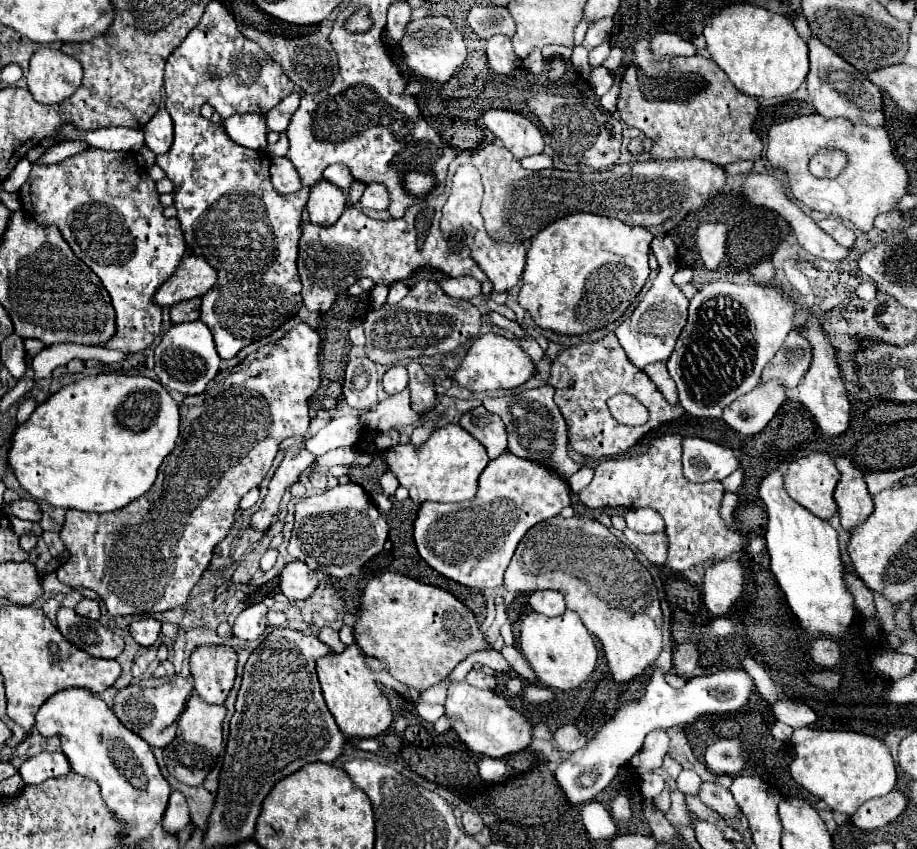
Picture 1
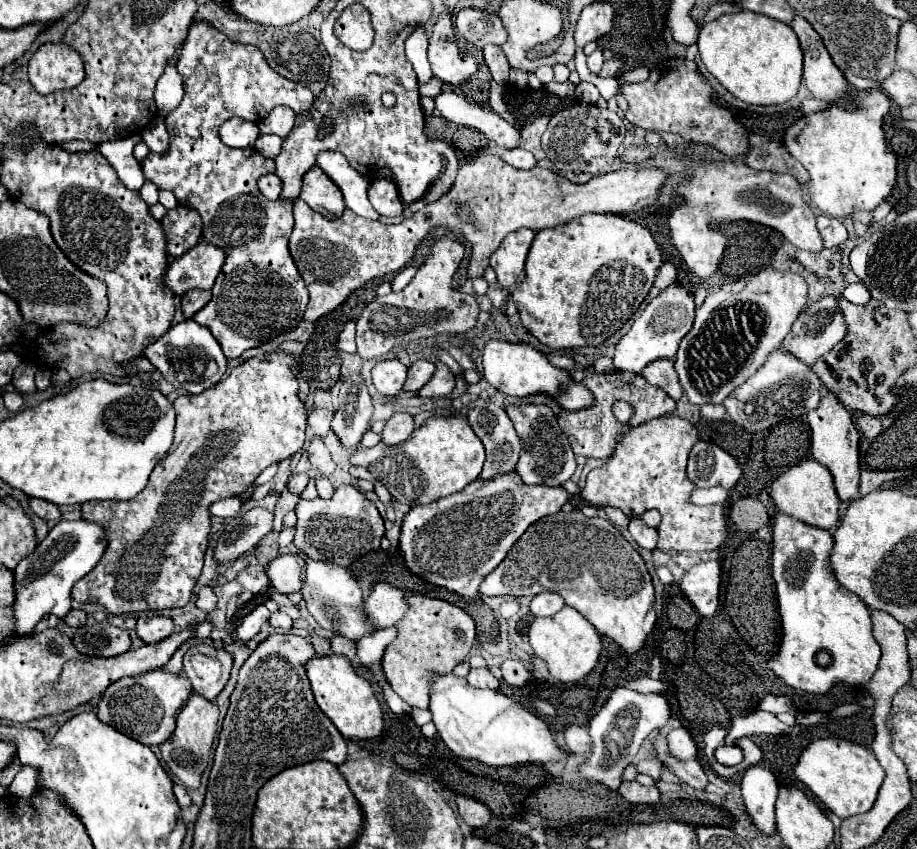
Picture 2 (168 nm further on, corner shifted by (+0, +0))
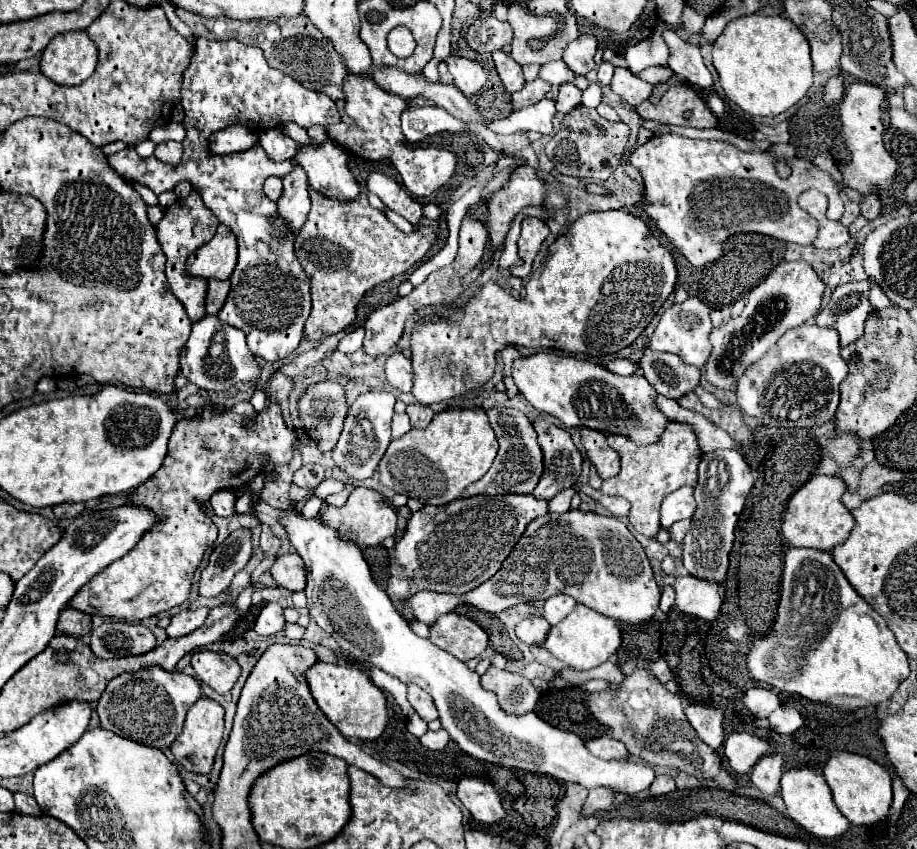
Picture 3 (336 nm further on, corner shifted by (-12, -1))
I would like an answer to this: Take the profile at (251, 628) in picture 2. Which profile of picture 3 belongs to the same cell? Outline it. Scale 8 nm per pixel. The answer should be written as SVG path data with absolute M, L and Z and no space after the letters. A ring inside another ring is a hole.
M272 602L272 604L266 604L260 612L260 616L256 618L256 624L254 624L254 632L260 634L260 636L276 636L278 632L282 632L286 620L284 620L284 614L282 614L282 606Z

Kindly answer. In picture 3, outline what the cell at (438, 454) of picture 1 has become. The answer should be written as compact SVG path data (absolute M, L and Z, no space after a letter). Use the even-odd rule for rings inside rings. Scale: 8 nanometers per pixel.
M452 408L452 410L434 414L432 422L426 428L414 428L402 438L392 440L378 466L378 474L380 474L380 482L398 494L406 494L408 498L422 500L424 504L444 506L456 500L468 484L480 480L488 472L488 468L492 466L496 458L496 452L498 452L498 442L484 410L482 408L464 408L464 410Z

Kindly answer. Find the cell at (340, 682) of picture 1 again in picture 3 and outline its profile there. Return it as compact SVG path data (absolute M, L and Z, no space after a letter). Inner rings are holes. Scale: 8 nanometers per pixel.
M316 662L304 678L308 680L308 688L312 698L320 706L320 710L328 716L328 720L340 730L344 738L360 738L360 740L374 740L384 732L388 720L386 698L382 690L358 668L348 664L324 664Z

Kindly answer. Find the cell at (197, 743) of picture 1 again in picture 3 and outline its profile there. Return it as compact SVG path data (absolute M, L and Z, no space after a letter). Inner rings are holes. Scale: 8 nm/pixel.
M200 698L186 714L186 724L182 734L172 742L170 750L180 766L184 766L190 772L196 774L210 774L216 750L222 742L222 732L224 732L224 708L216 704L210 698Z

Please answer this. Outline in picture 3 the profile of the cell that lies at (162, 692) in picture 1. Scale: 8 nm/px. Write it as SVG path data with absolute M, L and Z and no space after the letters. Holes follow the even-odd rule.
M142 668L138 672L124 672L116 678L112 678L112 682L108 684L108 688L104 690L102 698L98 700L98 718L100 718L100 726L104 730L110 730L122 738L140 742L144 746L152 746L152 748L168 748L178 734L182 732L184 726L184 718L186 712L190 710L190 706L202 696L200 684L186 674L180 672L166 672L164 668Z

